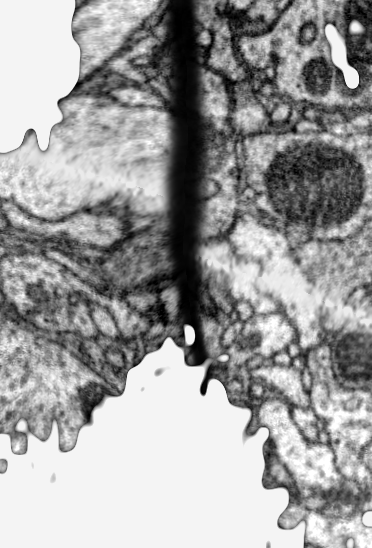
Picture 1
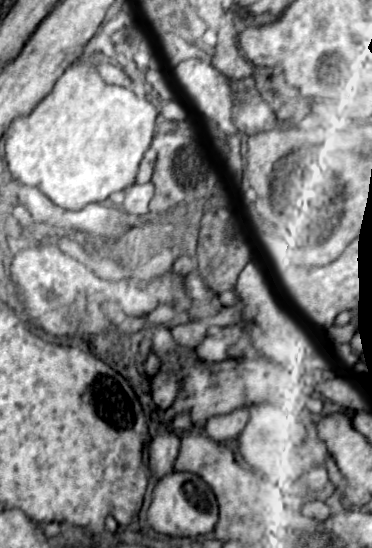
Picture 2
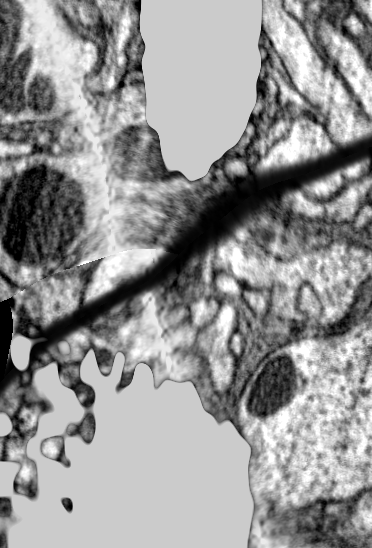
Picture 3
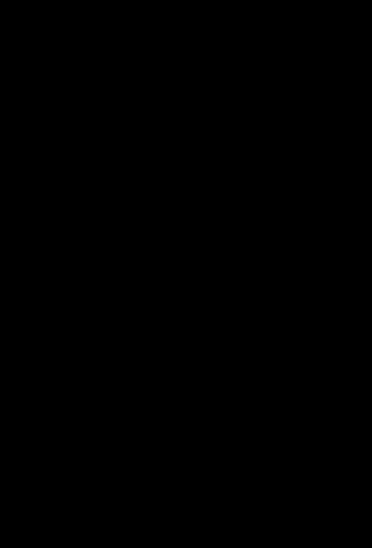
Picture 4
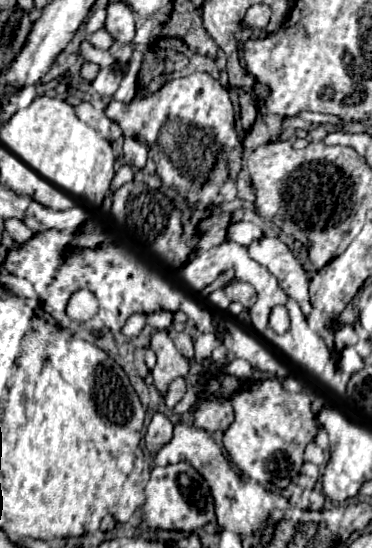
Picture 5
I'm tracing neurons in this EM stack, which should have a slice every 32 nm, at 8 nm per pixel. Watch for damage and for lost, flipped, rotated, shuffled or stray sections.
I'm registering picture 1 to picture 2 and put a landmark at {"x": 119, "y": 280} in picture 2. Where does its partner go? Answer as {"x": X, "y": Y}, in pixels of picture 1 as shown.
{"x": 112, "y": 294}

